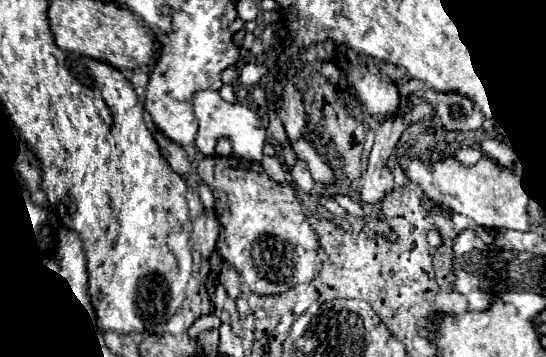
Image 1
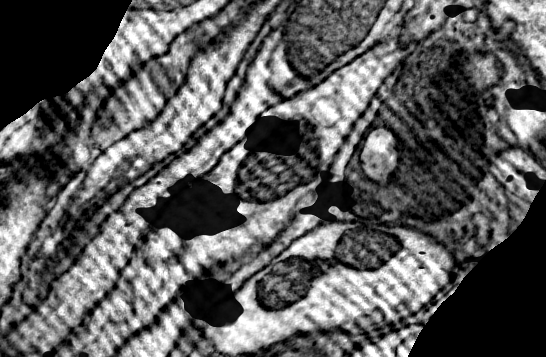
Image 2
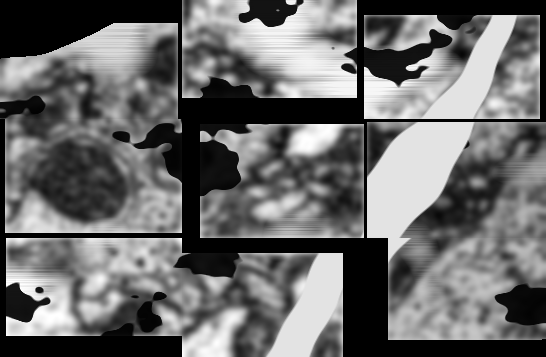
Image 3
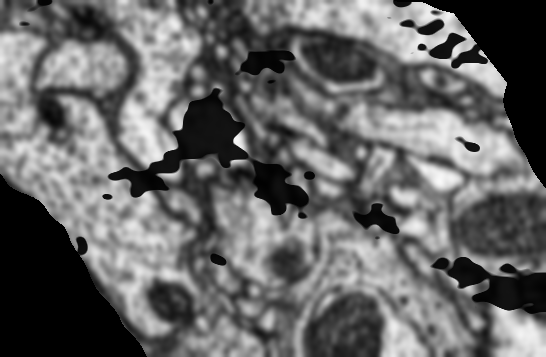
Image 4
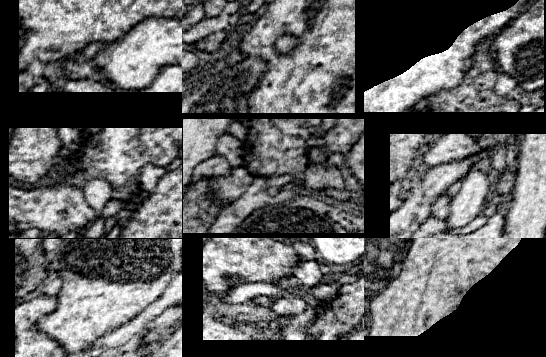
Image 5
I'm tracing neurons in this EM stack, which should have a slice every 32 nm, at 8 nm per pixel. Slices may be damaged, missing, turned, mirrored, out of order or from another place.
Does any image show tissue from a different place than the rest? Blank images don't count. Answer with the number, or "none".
2

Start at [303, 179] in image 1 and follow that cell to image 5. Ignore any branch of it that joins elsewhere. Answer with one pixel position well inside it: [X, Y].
[283, 304]

